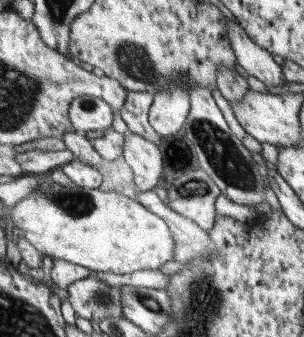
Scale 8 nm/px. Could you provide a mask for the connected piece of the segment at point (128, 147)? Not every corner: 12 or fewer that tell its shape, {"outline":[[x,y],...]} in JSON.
{"outline":[[133,131],[123,156],[138,191],[153,191],[164,173],[158,145]]}

